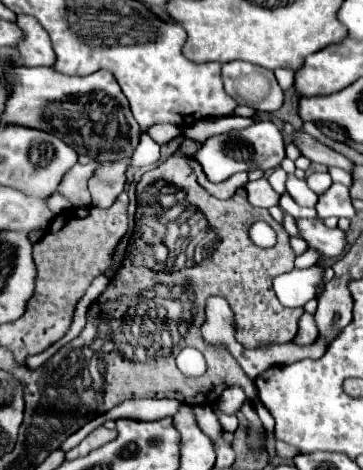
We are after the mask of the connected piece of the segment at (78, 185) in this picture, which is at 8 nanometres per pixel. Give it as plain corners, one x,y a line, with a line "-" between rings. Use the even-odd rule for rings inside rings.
74,164
74,168
70,168
70,172
66,172
66,176
62,178
62,182
58,184
58,188
54,190
54,194
62,194
70,200
70,204
74,204
74,208
80,206
90,206
90,192
86,188
86,180
94,174
96,164

